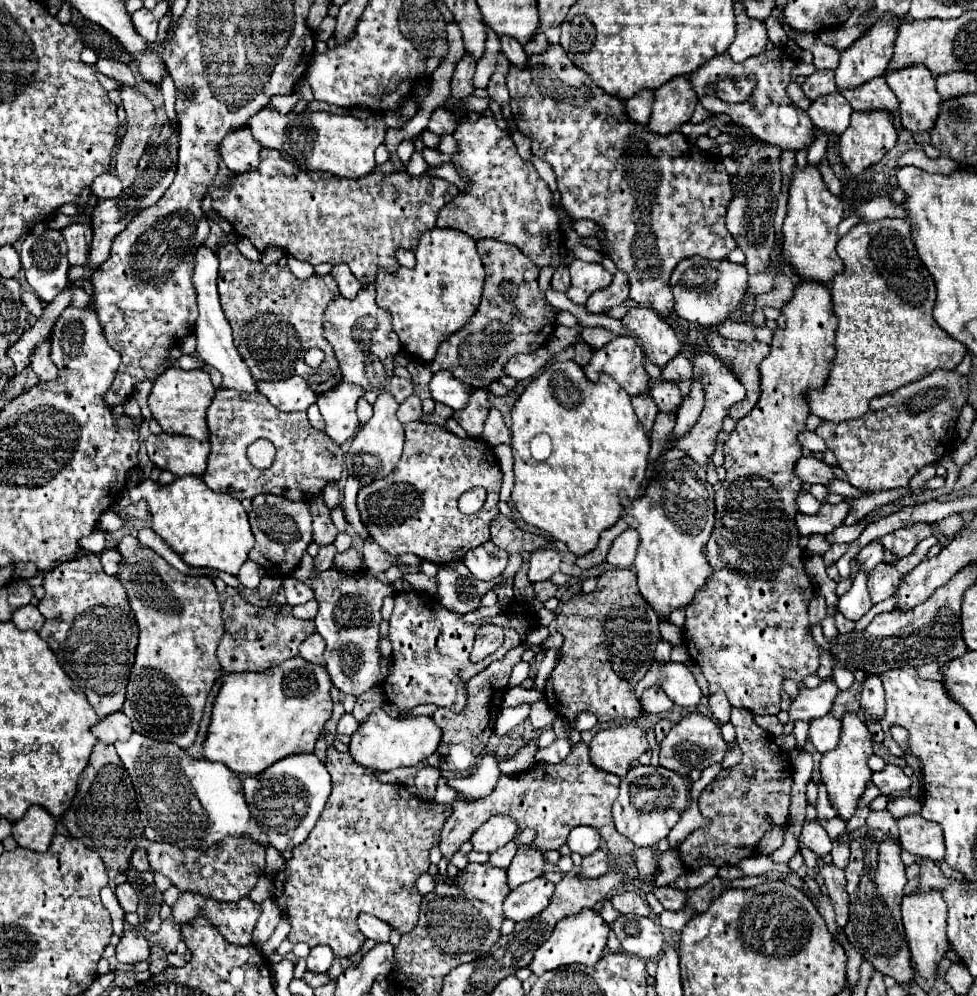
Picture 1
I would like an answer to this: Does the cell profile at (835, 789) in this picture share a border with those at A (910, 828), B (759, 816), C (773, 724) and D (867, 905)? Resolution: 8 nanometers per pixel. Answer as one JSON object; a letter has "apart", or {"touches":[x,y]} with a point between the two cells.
{"A":"apart","B":"apart","C":"apart","D":"apart"}

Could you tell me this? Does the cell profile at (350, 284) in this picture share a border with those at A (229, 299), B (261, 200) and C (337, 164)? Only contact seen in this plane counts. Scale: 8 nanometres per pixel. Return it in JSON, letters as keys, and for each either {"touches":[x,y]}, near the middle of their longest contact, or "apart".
{"A":{"touches":[336,284]},"B":{"touches":[350,271]},"C":"apart"}

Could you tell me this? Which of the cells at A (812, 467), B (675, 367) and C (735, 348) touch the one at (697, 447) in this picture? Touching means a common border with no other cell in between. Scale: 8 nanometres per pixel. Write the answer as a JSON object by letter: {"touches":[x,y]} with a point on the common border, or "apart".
{"A":"apart","B":{"touches":[691,371]},"C":{"touches":[733,374]}}

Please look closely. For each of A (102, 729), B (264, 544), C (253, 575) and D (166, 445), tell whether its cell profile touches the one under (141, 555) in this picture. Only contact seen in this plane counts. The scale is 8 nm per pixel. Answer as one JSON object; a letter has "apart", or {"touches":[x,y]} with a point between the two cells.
{"A":{"touches":[129,718]},"B":"apart","C":"apart","D":"apart"}

